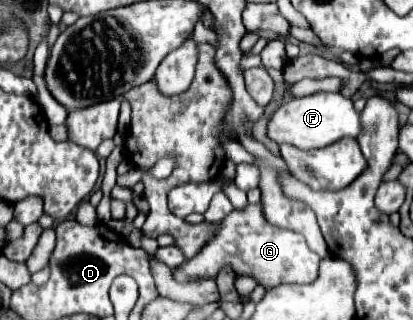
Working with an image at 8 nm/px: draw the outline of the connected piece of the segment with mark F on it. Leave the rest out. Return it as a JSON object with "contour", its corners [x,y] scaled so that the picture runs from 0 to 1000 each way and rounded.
{"contour":[[[770,288],[736,306],[712,306],[678,331],[649,381],[649,431],[683,450],[712,450],[731,469],[785,463],[828,431],[867,431],[877,413],[872,350],[857,338],[857,319],[828,294]]]}

